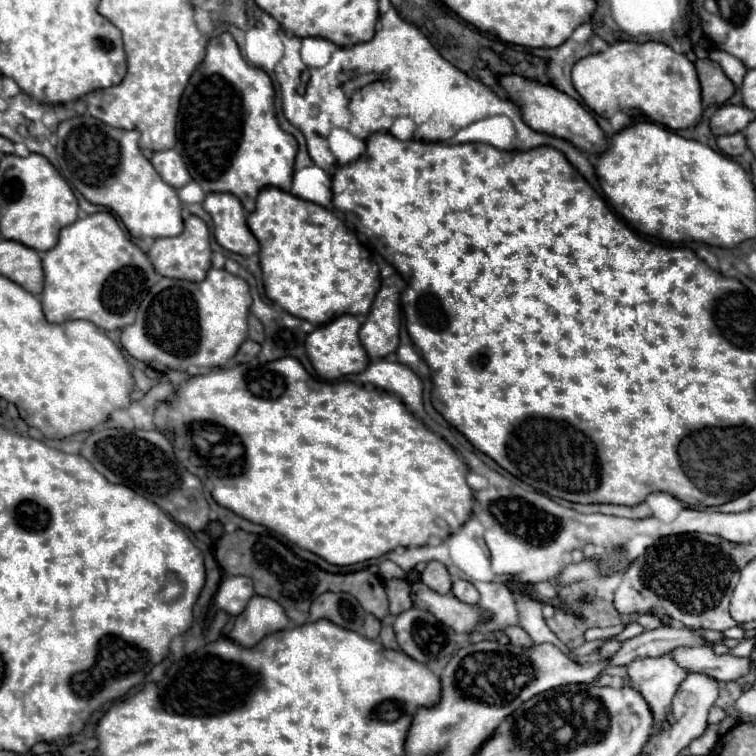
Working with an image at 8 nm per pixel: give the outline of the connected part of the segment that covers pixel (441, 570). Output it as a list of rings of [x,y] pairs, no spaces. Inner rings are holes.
[[[429,562],[427,568],[421,572],[421,582],[439,594],[451,592],[451,576],[441,562]]]

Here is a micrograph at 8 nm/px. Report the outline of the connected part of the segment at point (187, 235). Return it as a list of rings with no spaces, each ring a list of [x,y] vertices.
[[[199,216],[185,218],[185,230],[175,238],[157,238],[149,250],[149,260],[161,276],[177,280],[203,280],[205,272],[211,268],[211,246],[209,246],[209,228]]]

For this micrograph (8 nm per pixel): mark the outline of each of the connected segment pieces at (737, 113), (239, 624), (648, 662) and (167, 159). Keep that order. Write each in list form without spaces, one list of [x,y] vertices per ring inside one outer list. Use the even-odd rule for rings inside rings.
[[[723,104],[721,108],[717,108],[713,112],[713,116],[709,120],[709,126],[711,126],[711,132],[715,136],[735,134],[735,132],[743,132],[753,118],[755,118],[755,114],[745,106]]]
[[[253,596],[249,600],[245,612],[237,616],[235,626],[231,630],[231,638],[241,646],[255,646],[261,638],[285,630],[289,626],[289,618],[281,604],[265,596]]]
[[[669,654],[661,658],[635,660],[627,666],[627,670],[629,686],[637,688],[643,694],[653,710],[655,724],[659,726],[671,712],[671,700],[689,672],[685,672],[685,668],[677,668]]]
[[[177,150],[155,152],[151,164],[157,170],[157,174],[173,188],[181,188],[191,180],[191,174],[187,172],[187,166]]]

